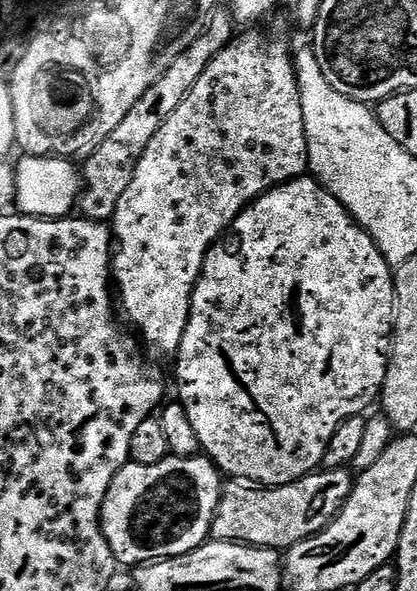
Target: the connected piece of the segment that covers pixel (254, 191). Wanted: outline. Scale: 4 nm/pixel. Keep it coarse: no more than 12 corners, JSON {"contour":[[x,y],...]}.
{"contour":[[234,37],[155,132],[115,294],[176,355],[205,253],[309,170],[289,46]]}

